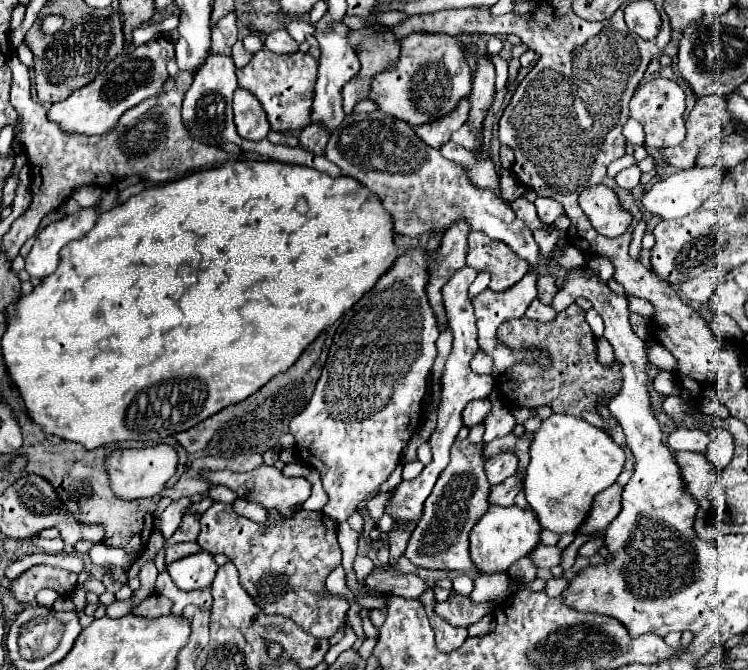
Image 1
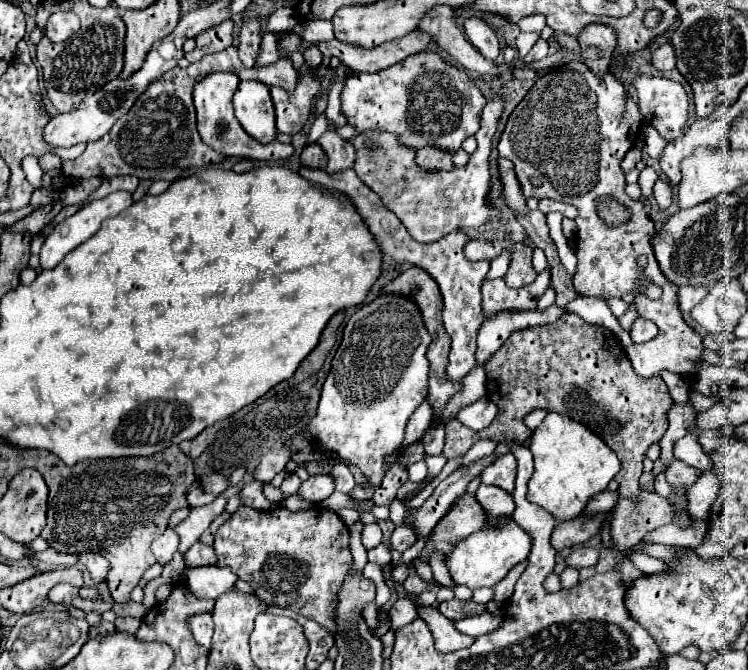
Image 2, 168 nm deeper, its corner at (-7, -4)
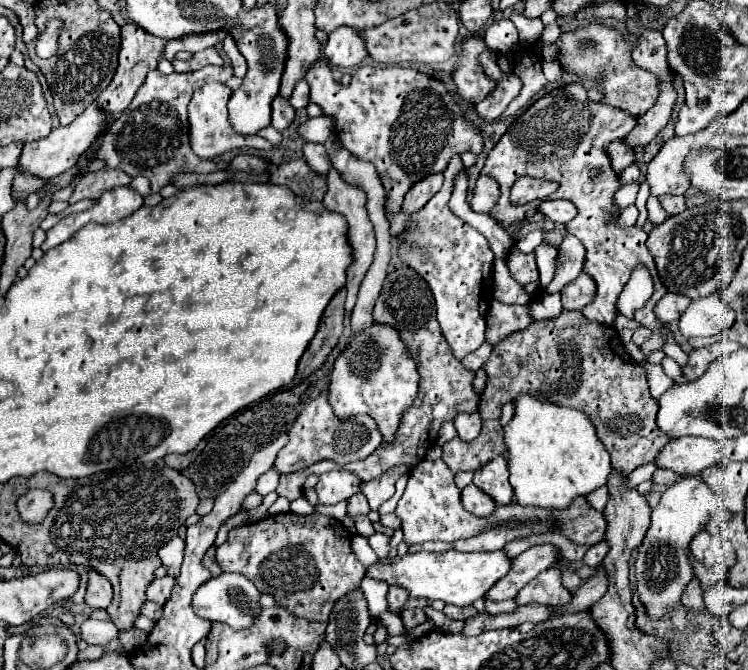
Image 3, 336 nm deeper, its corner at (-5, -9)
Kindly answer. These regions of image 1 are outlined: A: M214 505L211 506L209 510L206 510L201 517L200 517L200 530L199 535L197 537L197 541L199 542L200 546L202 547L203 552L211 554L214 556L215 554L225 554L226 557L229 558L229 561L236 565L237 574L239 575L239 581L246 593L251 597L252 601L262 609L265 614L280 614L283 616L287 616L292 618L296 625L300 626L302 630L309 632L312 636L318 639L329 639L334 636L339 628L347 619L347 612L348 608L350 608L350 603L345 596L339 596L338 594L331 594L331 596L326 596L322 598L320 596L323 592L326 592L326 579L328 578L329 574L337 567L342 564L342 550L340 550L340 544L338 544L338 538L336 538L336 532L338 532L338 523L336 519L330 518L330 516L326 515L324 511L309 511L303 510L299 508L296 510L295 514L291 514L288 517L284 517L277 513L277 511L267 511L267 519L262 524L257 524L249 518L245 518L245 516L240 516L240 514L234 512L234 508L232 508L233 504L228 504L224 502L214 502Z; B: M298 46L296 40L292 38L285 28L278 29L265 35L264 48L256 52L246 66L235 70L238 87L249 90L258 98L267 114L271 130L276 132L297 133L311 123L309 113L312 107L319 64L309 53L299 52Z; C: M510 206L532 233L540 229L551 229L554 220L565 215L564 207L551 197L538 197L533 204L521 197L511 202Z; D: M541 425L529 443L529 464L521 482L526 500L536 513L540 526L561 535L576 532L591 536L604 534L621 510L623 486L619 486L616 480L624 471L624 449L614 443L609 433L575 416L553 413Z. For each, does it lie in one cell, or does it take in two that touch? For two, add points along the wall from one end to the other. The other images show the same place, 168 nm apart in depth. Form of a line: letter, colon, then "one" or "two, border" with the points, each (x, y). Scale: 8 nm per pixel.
A: one
B: two, border (264, 47), (278, 53), (297, 51)
C: two, border (533, 203), (537, 215), (546, 224), (551, 226)
D: two, border (615, 483), (603, 489), (591, 501), (588, 512), (577, 531)

